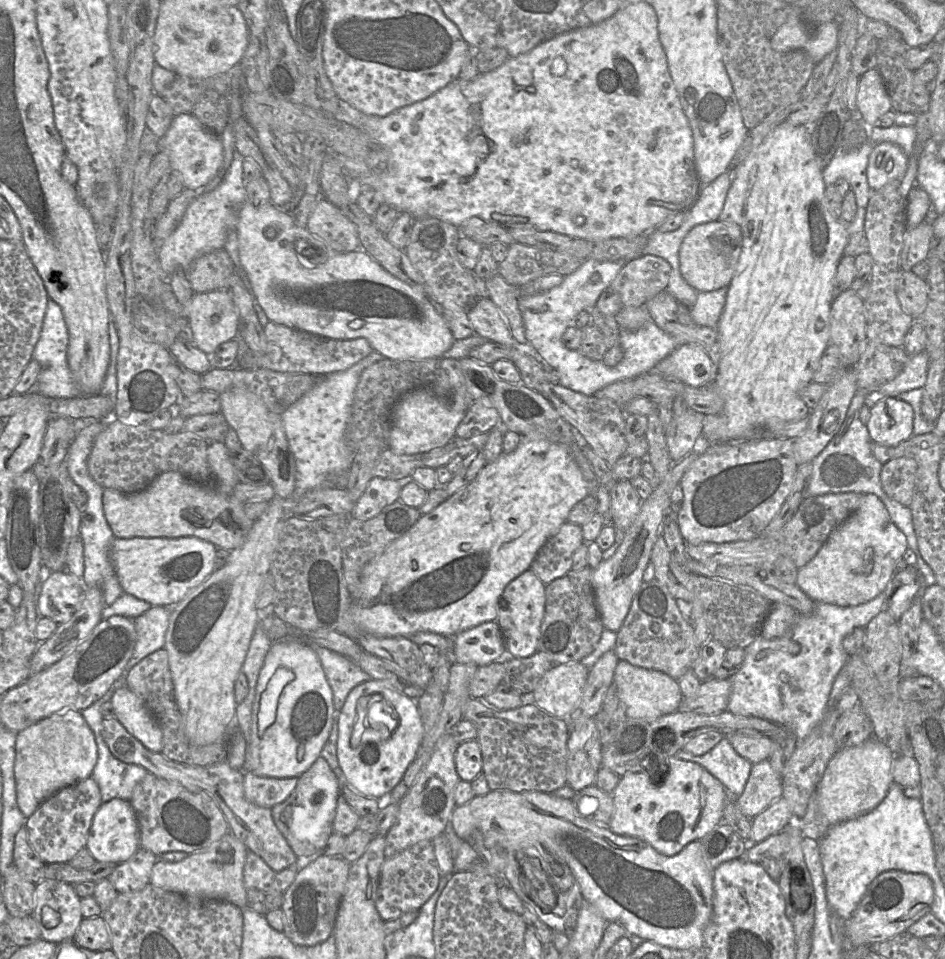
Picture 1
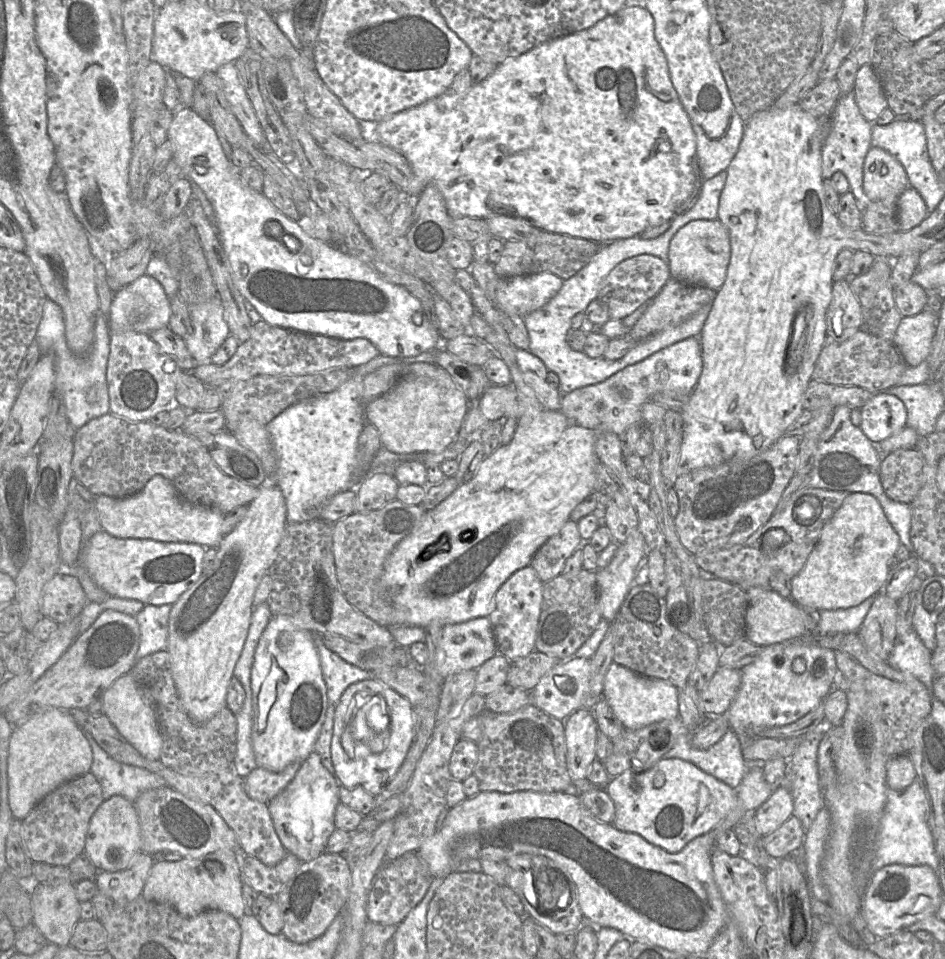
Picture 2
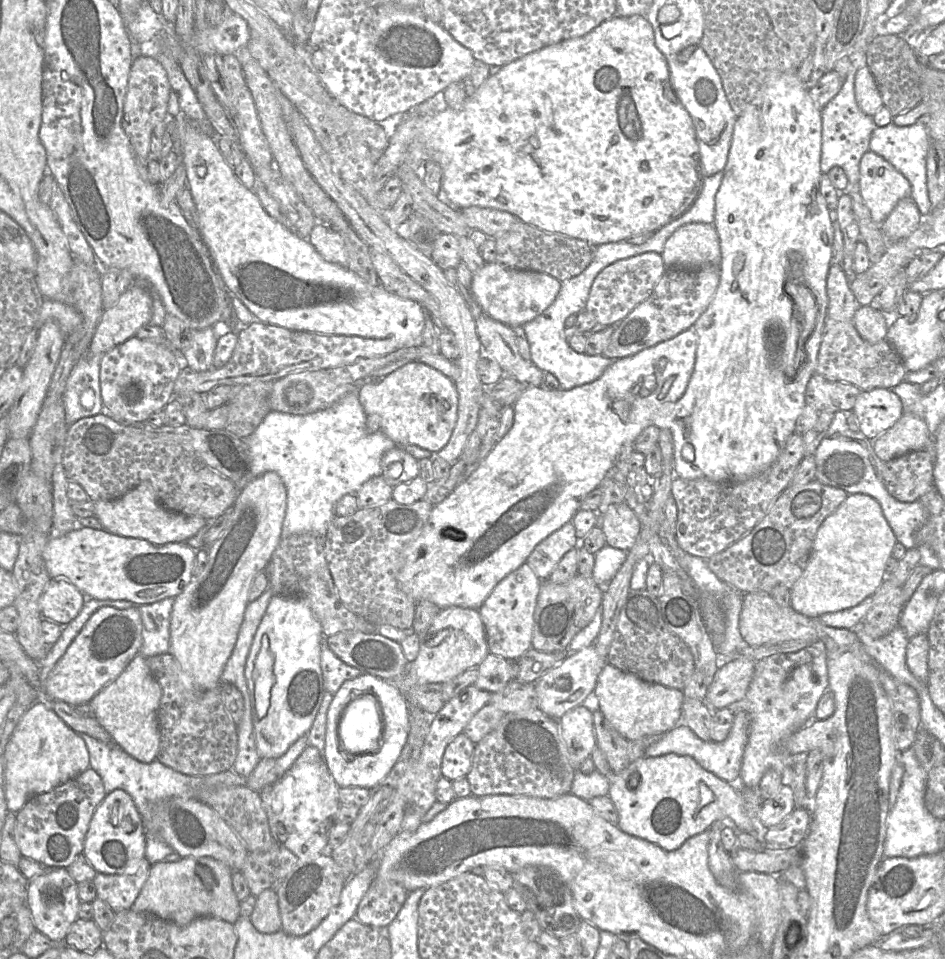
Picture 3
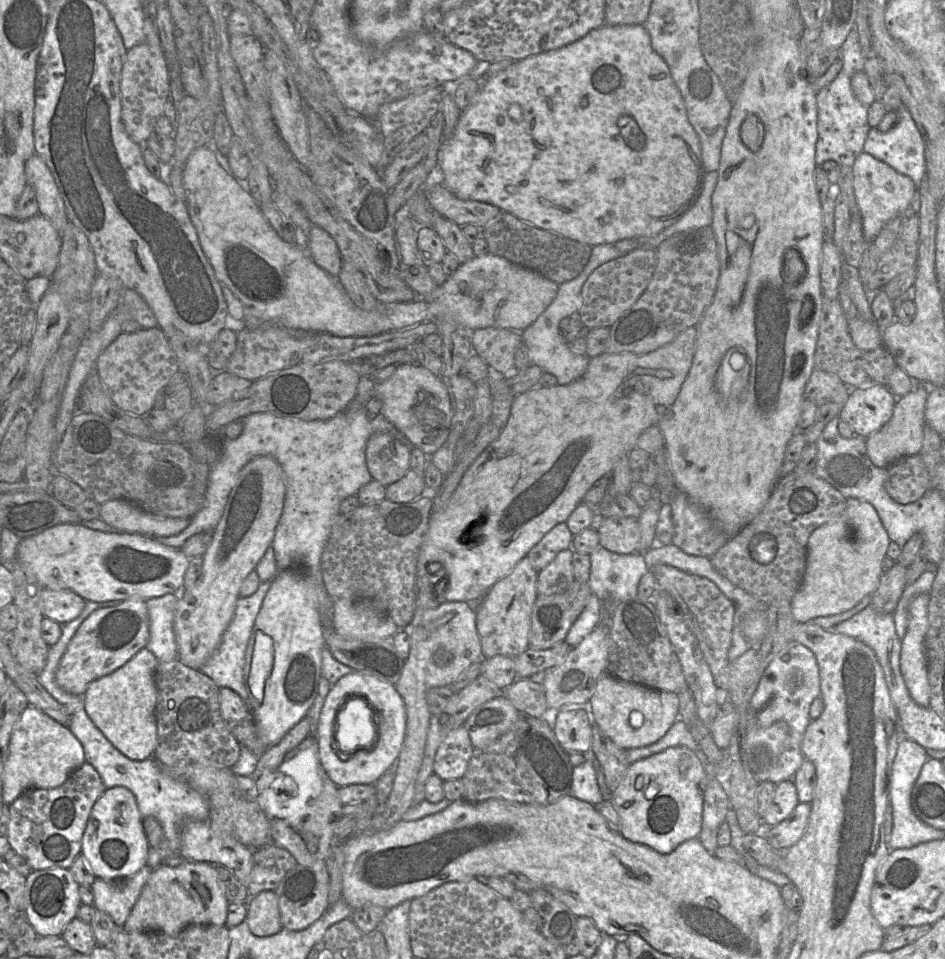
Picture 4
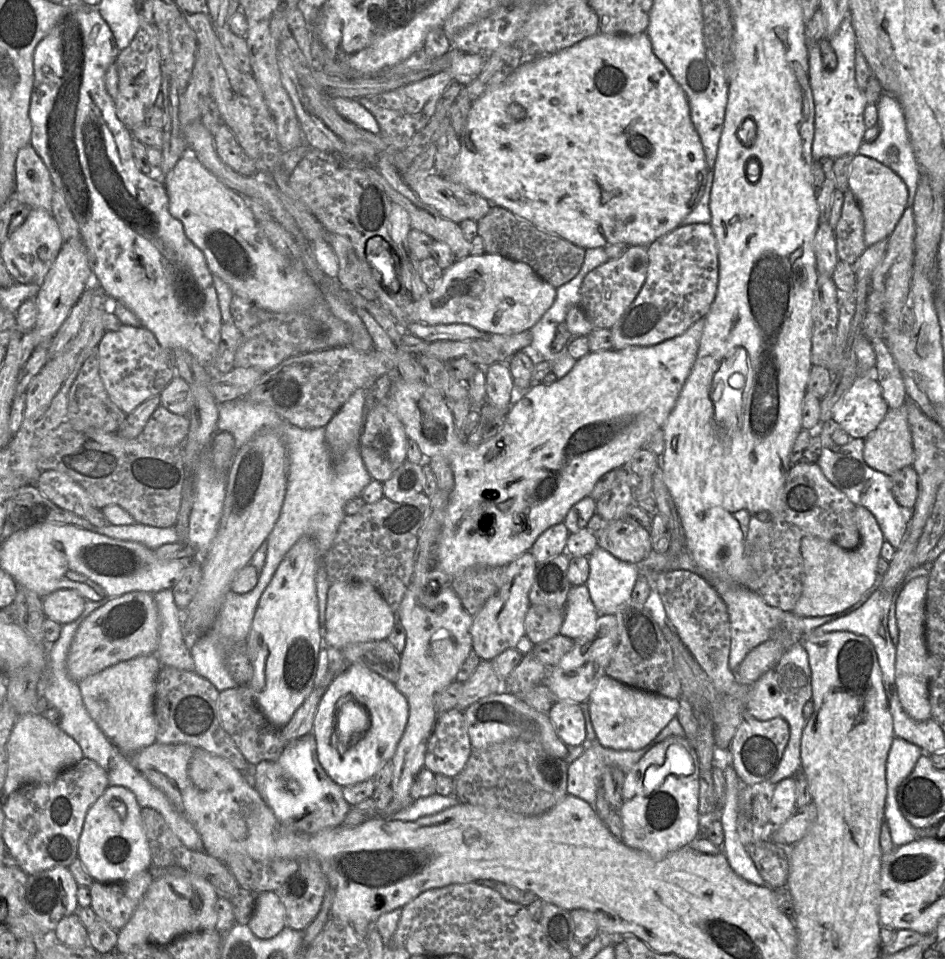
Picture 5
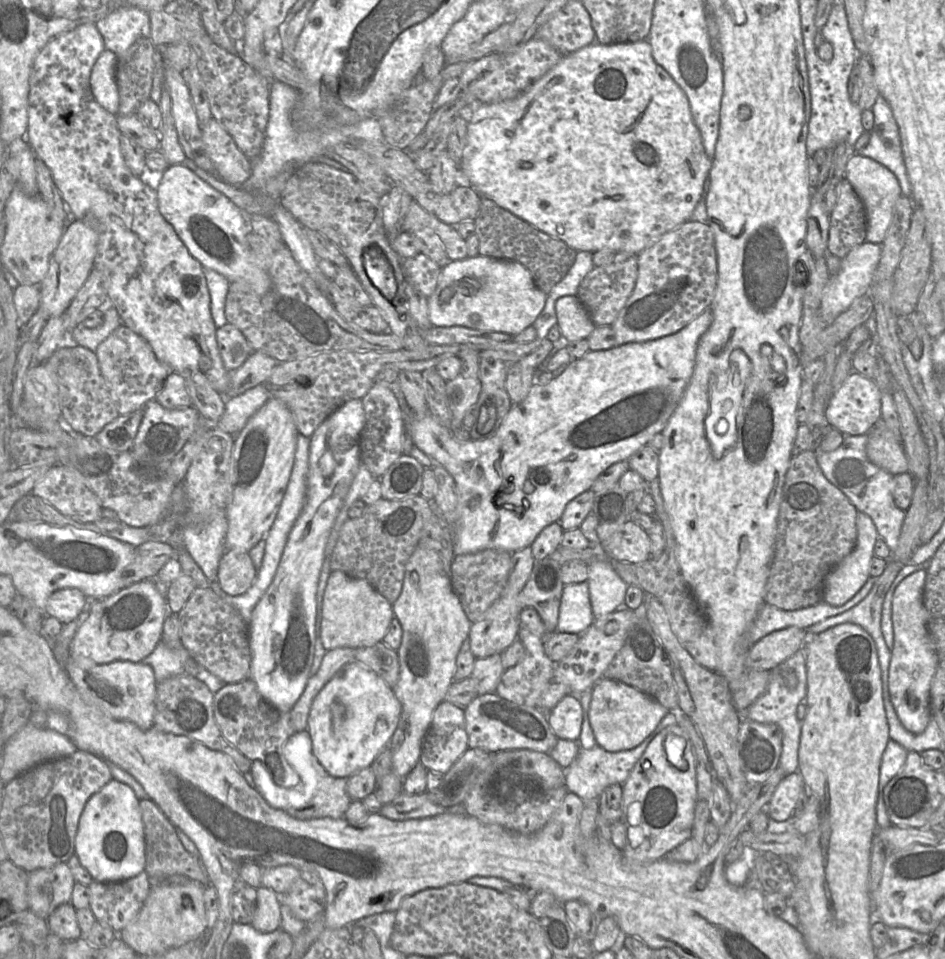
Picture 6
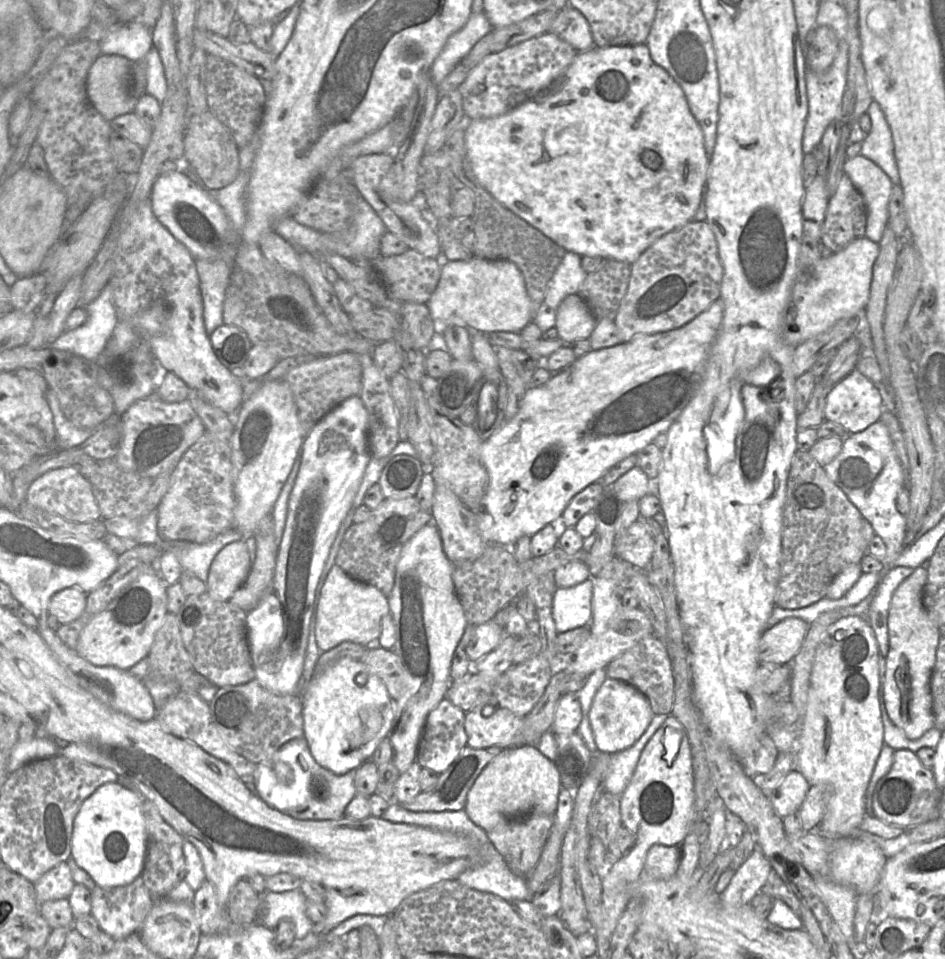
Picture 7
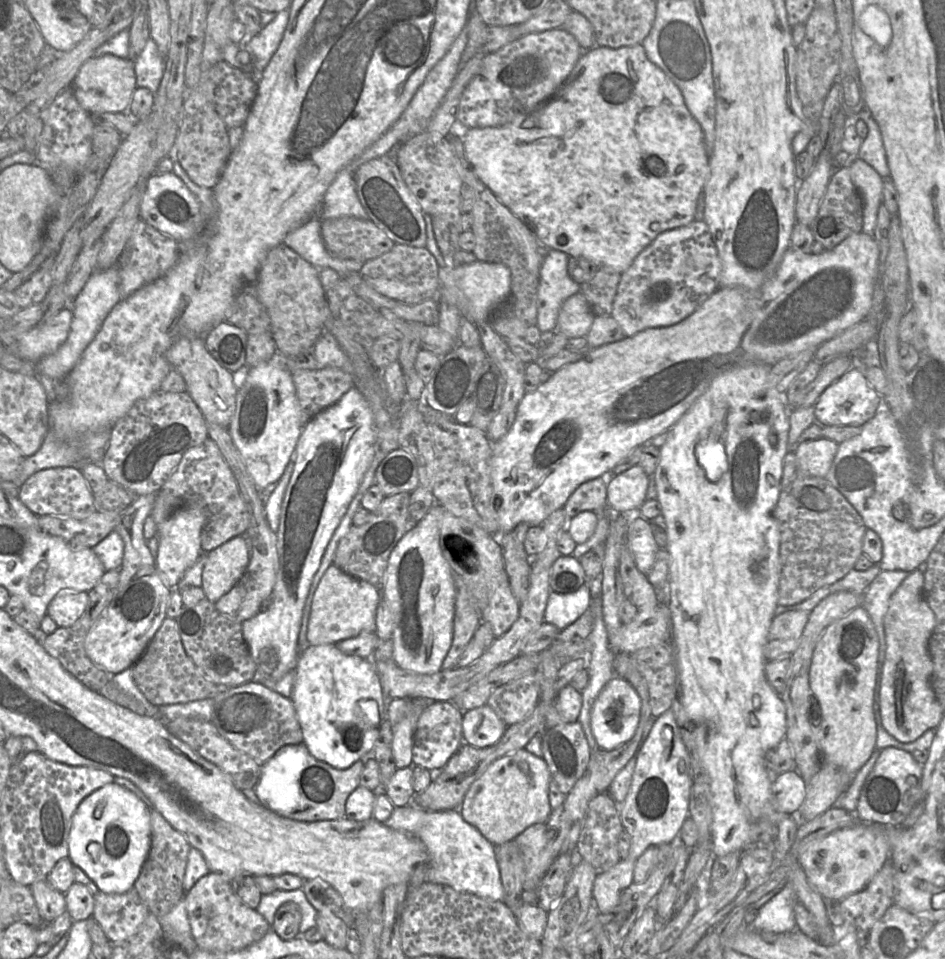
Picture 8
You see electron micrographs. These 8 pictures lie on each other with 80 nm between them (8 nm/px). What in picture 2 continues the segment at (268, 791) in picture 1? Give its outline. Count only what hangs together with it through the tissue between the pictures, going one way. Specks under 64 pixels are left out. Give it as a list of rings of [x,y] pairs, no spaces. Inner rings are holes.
[[[294,762],[279,772],[257,766],[244,778],[245,792],[252,799],[267,804],[292,781],[300,763]]]

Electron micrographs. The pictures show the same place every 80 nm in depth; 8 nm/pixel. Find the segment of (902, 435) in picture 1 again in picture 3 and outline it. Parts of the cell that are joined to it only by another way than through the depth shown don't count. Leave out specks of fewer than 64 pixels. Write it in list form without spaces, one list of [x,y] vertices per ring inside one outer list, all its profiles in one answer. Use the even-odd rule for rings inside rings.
[[[875,388],[861,392],[852,412],[859,420],[859,431],[874,440],[897,423],[904,407],[891,389]]]

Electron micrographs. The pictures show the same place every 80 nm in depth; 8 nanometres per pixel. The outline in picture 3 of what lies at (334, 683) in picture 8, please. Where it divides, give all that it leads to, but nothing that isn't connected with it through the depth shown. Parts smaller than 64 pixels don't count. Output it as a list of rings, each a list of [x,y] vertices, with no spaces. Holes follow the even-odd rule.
[[[363,673],[345,681],[333,695],[327,711],[324,761],[338,787],[363,787],[373,789],[383,780],[396,761],[408,739],[410,730],[409,704],[392,681],[383,680],[375,675]],[[373,695],[376,698],[377,713],[383,718],[380,739],[375,749],[365,753],[347,751],[338,735],[338,725],[346,706],[355,698]]]

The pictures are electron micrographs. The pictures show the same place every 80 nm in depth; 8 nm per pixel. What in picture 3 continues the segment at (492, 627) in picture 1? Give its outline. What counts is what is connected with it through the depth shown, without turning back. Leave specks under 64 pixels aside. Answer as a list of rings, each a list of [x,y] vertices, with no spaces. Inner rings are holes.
[[[466,607],[442,608],[420,639],[417,657],[409,662],[406,672],[418,683],[444,683],[467,669],[479,666],[489,654],[486,632],[479,611]]]

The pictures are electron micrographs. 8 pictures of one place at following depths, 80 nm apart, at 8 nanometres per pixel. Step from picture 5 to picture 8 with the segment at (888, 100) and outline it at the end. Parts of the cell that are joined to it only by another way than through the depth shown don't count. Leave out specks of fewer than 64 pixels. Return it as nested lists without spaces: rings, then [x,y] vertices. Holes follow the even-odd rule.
[[[864,106],[859,118],[867,124],[868,133],[859,149],[858,158],[872,166],[883,178],[890,177],[882,135],[870,109]]]

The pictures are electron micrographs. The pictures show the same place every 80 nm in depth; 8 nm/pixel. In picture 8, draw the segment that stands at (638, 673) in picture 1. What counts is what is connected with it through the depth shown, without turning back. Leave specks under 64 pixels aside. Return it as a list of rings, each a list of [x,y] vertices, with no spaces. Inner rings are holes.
[[[614,675],[605,685],[591,709],[591,728],[597,746],[611,751],[631,740],[641,717],[641,699],[633,686],[625,679]]]

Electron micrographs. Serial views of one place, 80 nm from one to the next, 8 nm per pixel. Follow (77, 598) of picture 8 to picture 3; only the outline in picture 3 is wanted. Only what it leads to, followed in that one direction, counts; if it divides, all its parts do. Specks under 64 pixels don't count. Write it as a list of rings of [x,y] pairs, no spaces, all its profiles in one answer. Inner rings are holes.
[[[51,579],[40,597],[41,615],[64,627],[78,615],[86,598],[67,579]]]

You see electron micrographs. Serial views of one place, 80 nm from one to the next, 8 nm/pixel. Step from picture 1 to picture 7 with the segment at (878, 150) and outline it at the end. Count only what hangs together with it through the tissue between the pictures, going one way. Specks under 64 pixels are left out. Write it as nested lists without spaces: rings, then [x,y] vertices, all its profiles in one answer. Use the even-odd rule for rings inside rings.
[[[862,155],[847,159],[843,171],[865,201],[865,236],[878,244],[888,225],[888,203],[893,183],[878,165]]]

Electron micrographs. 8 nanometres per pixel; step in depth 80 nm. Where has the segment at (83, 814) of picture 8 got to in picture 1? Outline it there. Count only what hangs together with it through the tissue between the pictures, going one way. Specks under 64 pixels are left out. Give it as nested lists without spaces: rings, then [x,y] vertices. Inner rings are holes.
[[[113,798],[101,804],[93,817],[85,847],[96,862],[116,864],[127,861],[139,849],[139,826],[129,801]]]

